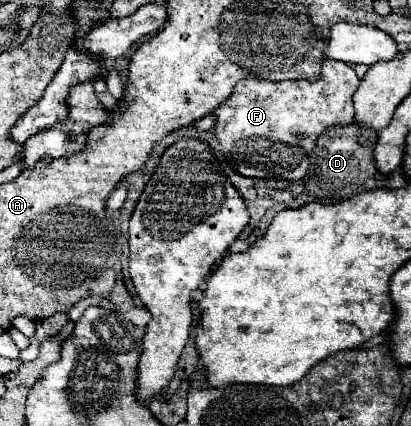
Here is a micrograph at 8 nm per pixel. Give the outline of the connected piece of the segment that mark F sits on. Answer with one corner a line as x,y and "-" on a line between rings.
323,60
317,80
287,80
287,82
269,82
269,80
239,80
233,88
233,94
215,108
217,122
213,126
215,138
221,142
221,152
229,158
231,166
249,178
277,178
277,180
301,180
307,172
307,152
315,148
317,136
335,124
353,122
353,94
359,86
359,78
351,66
337,60

